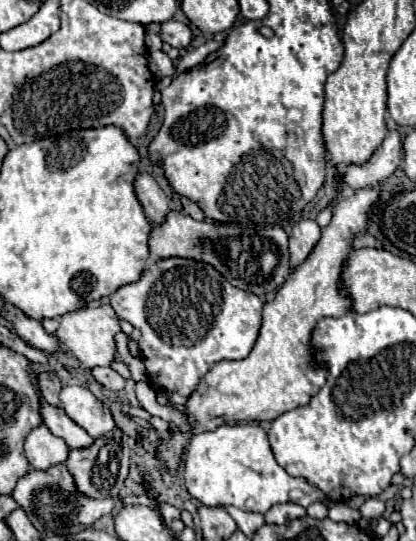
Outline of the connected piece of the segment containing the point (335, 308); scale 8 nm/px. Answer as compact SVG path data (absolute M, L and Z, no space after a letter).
M337 180L341 198L333 208L333 220L321 232L321 240L315 250L307 256L303 266L287 278L279 288L277 298L267 302L263 308L263 322L257 336L257 342L251 354L243 360L223 360L217 362L189 394L185 402L185 418L189 424L187 432L181 432L173 424L169 434L159 440L155 448L155 458L169 474L177 474L179 464L185 454L185 446L195 434L215 430L217 426L239 426L249 422L271 422L311 400L311 396L323 386L325 370L315 370L309 366L309 342L315 322L325 316L343 316L351 302L339 292L339 274L347 254L351 252L349 240L355 232L363 232L367 226L367 216L371 204L377 200L375 188L351 190Z

